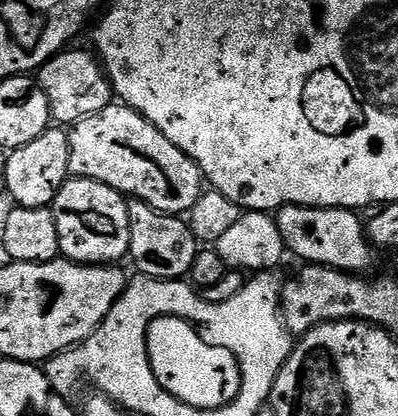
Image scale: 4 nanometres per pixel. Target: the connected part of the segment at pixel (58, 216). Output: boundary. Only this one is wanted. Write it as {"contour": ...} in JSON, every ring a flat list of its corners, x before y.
{"contour":[[70,178,55,194,51,211,59,230,60,255,75,264,116,265,129,255,131,222,126,197,111,186,94,180]]}

